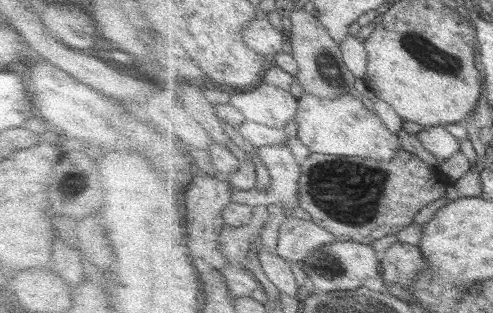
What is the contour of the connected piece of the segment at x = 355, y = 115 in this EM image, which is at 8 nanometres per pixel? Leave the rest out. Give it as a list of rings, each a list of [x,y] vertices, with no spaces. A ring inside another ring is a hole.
[[[349,93],[337,98],[322,98],[308,95],[299,98],[300,109],[296,120],[299,123],[298,138],[311,152],[346,155],[346,157],[372,157],[380,161],[392,161],[403,149],[402,141],[392,133],[386,123],[364,105],[362,97]]]

